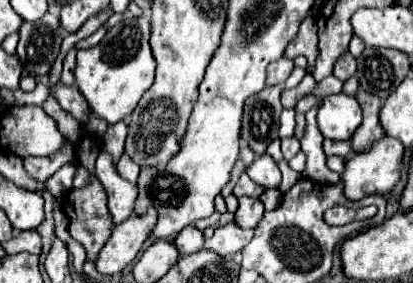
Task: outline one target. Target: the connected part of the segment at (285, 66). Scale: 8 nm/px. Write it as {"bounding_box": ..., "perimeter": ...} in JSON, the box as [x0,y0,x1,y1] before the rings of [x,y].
{"bounding_box":[267,57,293,85],"perimeter":[[[289,57],[271,63],[267,69],[267,85],[283,85],[285,79],[291,75],[291,71],[293,71],[293,61]]]}

